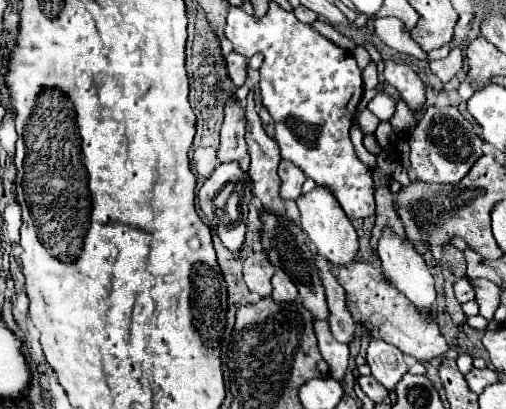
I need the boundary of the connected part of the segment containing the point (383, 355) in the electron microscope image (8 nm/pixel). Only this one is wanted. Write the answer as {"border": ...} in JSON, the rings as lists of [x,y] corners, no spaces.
{"border":[[[371,339],[365,359],[371,367],[371,375],[389,391],[395,389],[395,385],[407,371],[403,353],[381,339]]]}

